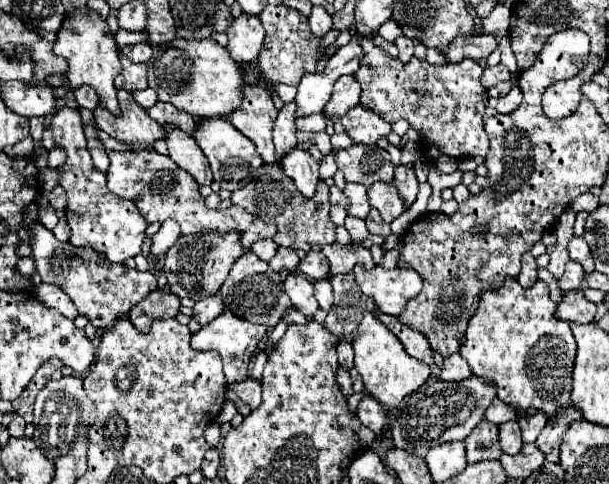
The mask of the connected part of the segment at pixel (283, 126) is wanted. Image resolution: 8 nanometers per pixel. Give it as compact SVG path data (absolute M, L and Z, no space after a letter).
M296 101L284 103L284 107L280 109L280 115L276 119L276 125L274 125L274 145L276 145L278 163L280 163L280 155L284 155L284 151L288 147L296 145L294 119L296 119Z

